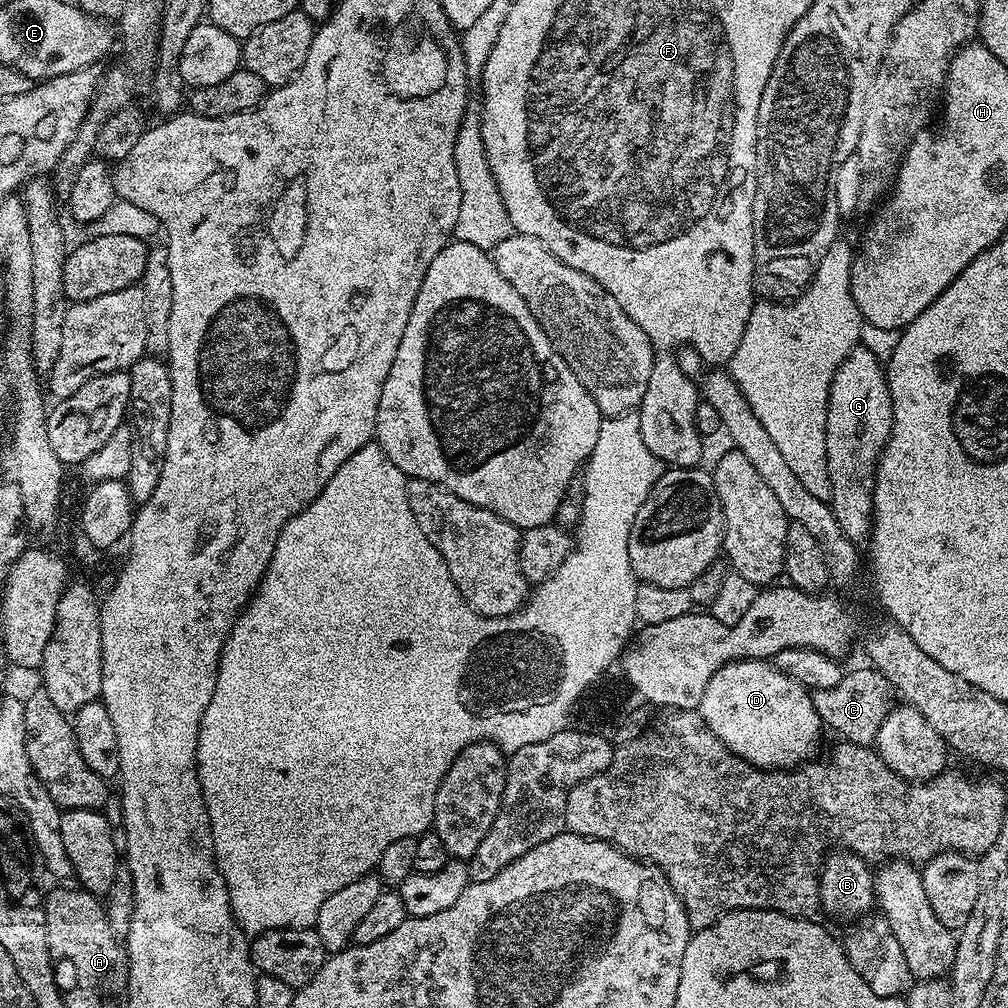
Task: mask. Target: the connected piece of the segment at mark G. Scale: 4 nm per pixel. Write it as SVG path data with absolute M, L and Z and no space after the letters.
M857 346L850 350L830 382L828 409L826 410L826 470L830 474L830 501L838 526L856 545L871 537L874 514L874 486L880 456L892 433L892 395L888 389L885 365L870 349Z

